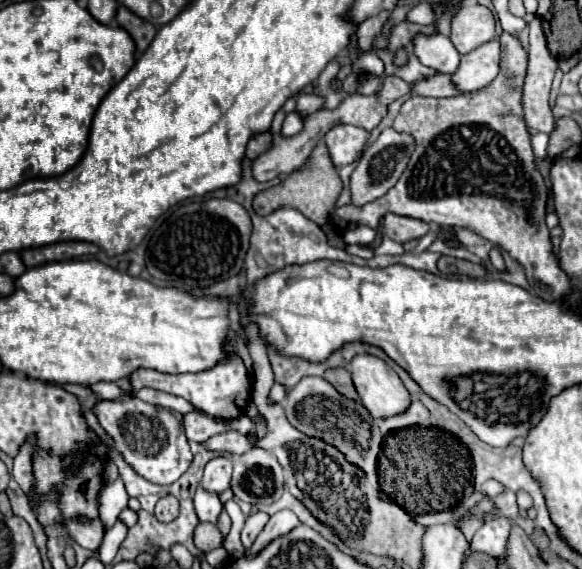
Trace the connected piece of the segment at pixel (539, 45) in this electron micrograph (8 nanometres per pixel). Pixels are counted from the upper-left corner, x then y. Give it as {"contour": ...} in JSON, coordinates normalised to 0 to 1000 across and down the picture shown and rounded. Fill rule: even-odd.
{"contour":[[[919,30],[909,40],[909,118],[899,153],[902,213],[909,227],[947,234],[954,227],[954,206],[940,181],[950,132],[957,125],[957,104],[940,90],[940,76],[930,54],[930,37]]]}

